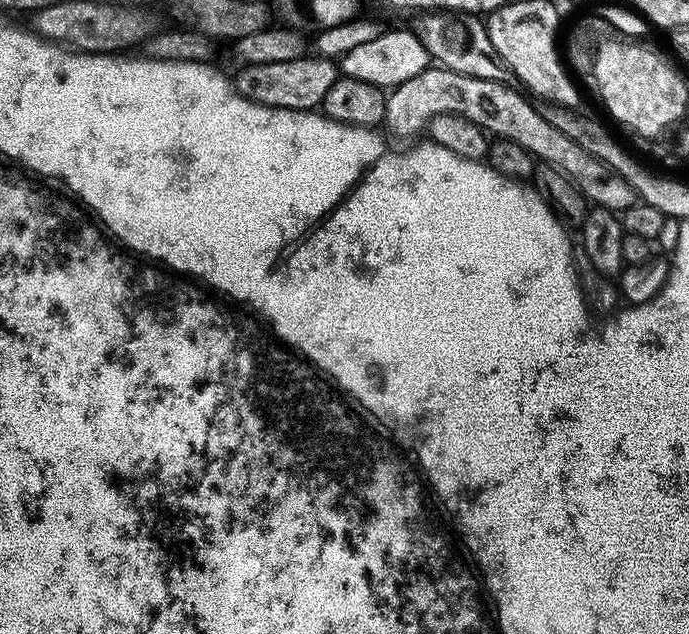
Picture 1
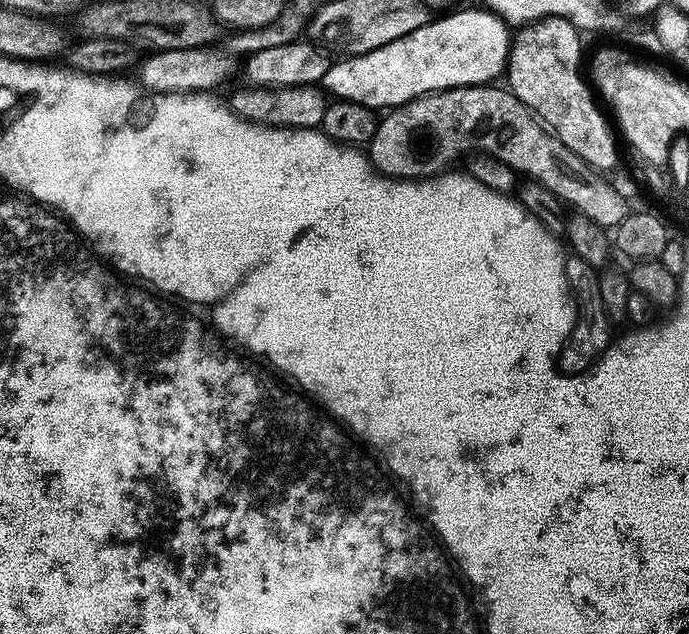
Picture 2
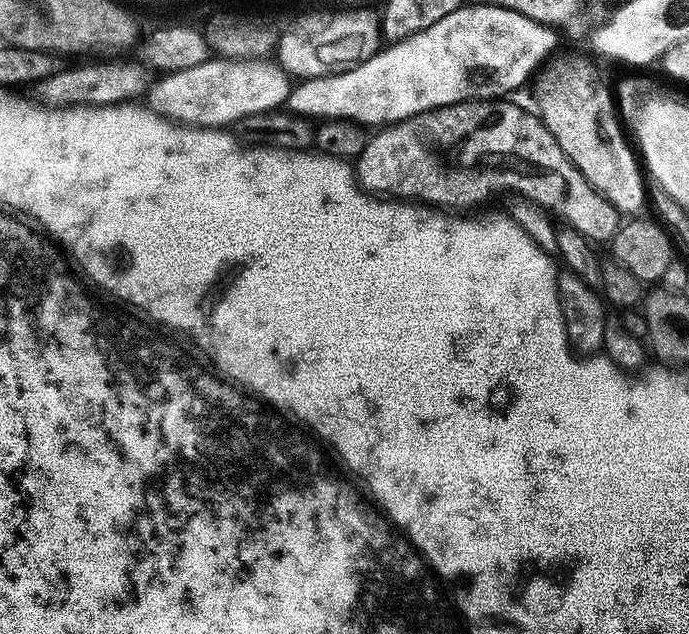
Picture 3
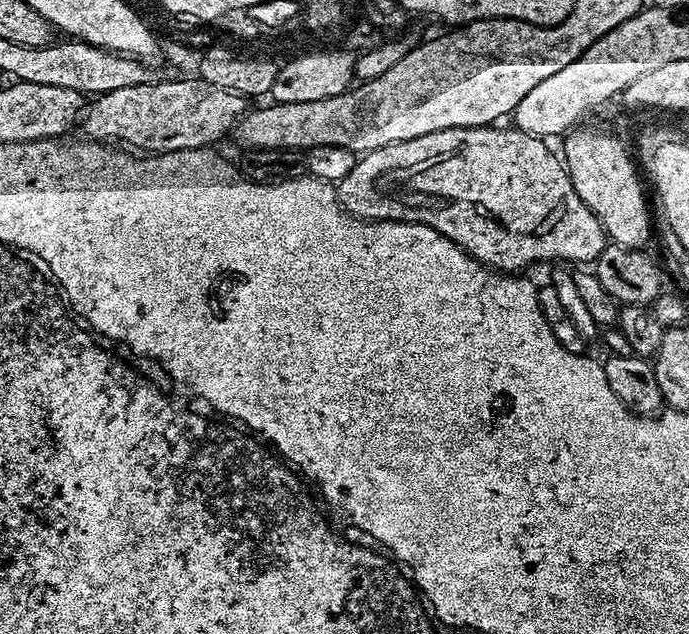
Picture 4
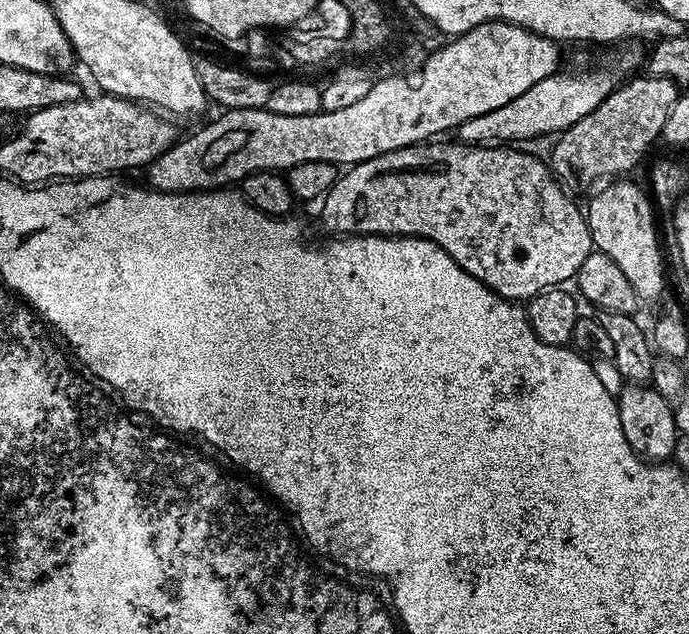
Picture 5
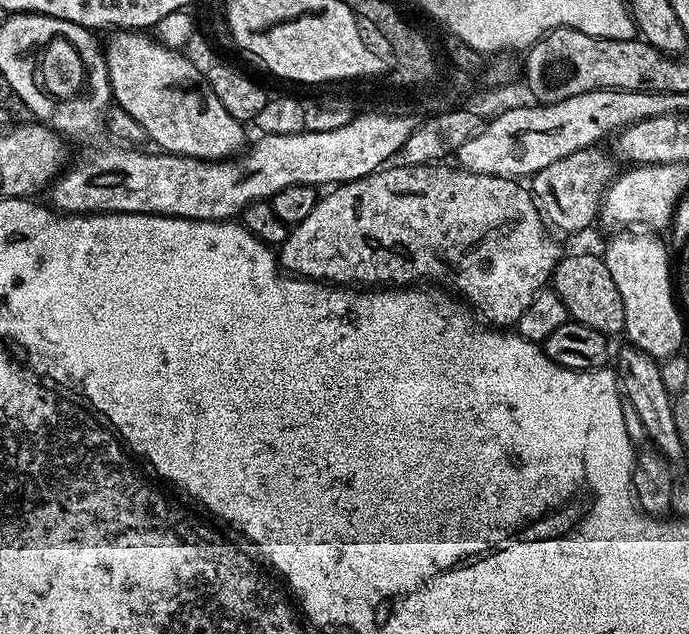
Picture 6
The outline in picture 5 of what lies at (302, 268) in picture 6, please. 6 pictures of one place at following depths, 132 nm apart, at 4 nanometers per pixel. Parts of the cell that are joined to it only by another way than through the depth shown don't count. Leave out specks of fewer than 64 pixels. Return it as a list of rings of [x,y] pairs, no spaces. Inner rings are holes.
[[[421,142],[412,144],[408,148],[399,148],[393,152],[387,152],[381,156],[375,156],[369,160],[364,160],[360,164],[353,164],[347,169],[348,172],[339,177],[336,185],[323,197],[322,205],[324,209],[320,212],[320,220],[324,223],[324,228],[328,234],[367,234],[369,236],[421,236],[423,240],[433,240],[466,274],[478,278],[487,288],[498,293],[503,300],[513,302],[527,302],[533,296],[545,288],[555,288],[564,286],[575,277],[580,271],[582,262],[592,251],[594,245],[592,235],[588,229],[588,222],[583,211],[576,209],[576,204],[563,192],[561,181],[557,180],[552,174],[551,167],[544,164],[536,156],[531,156],[528,152],[519,152],[516,146],[481,146],[479,144],[436,144],[440,142]]]

